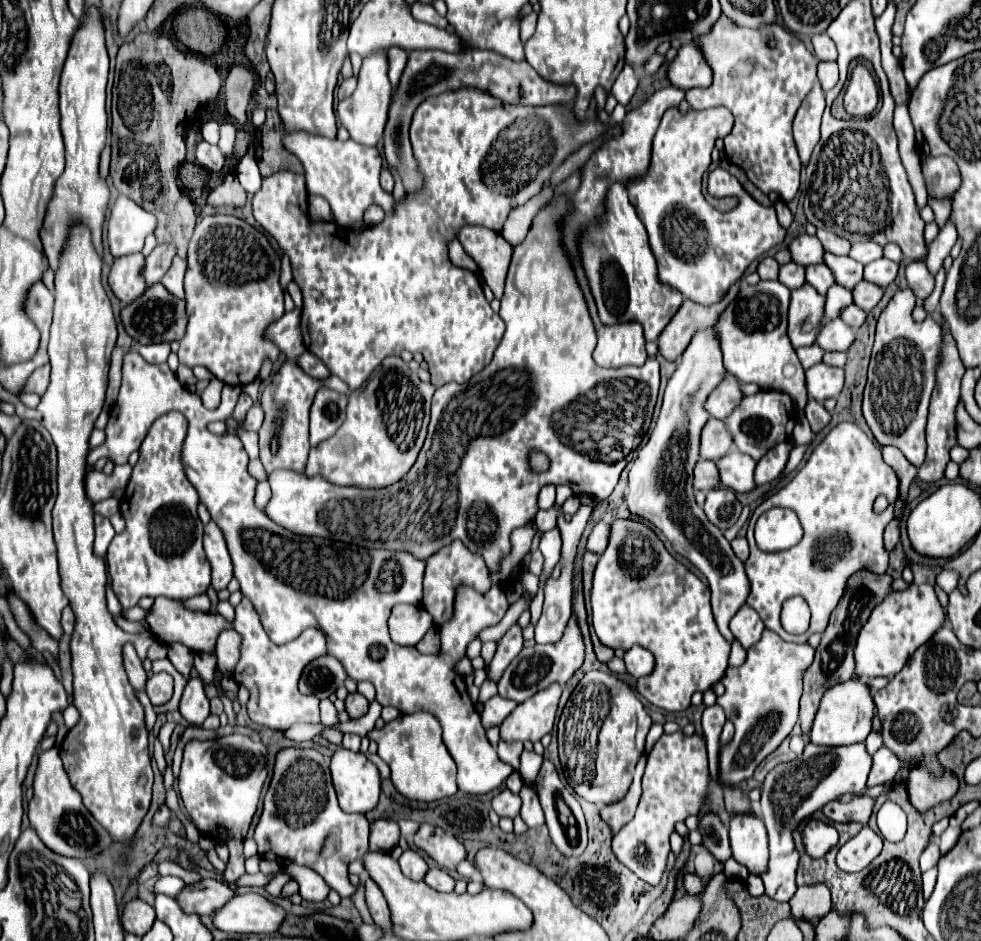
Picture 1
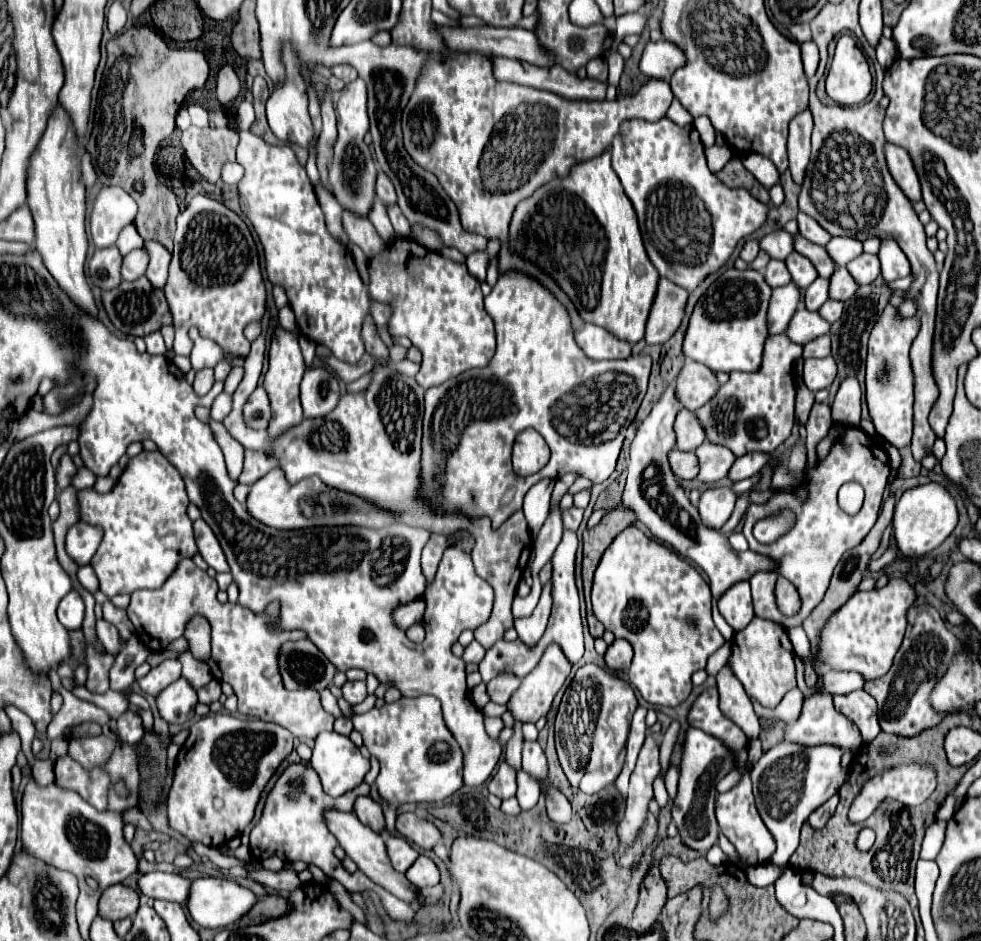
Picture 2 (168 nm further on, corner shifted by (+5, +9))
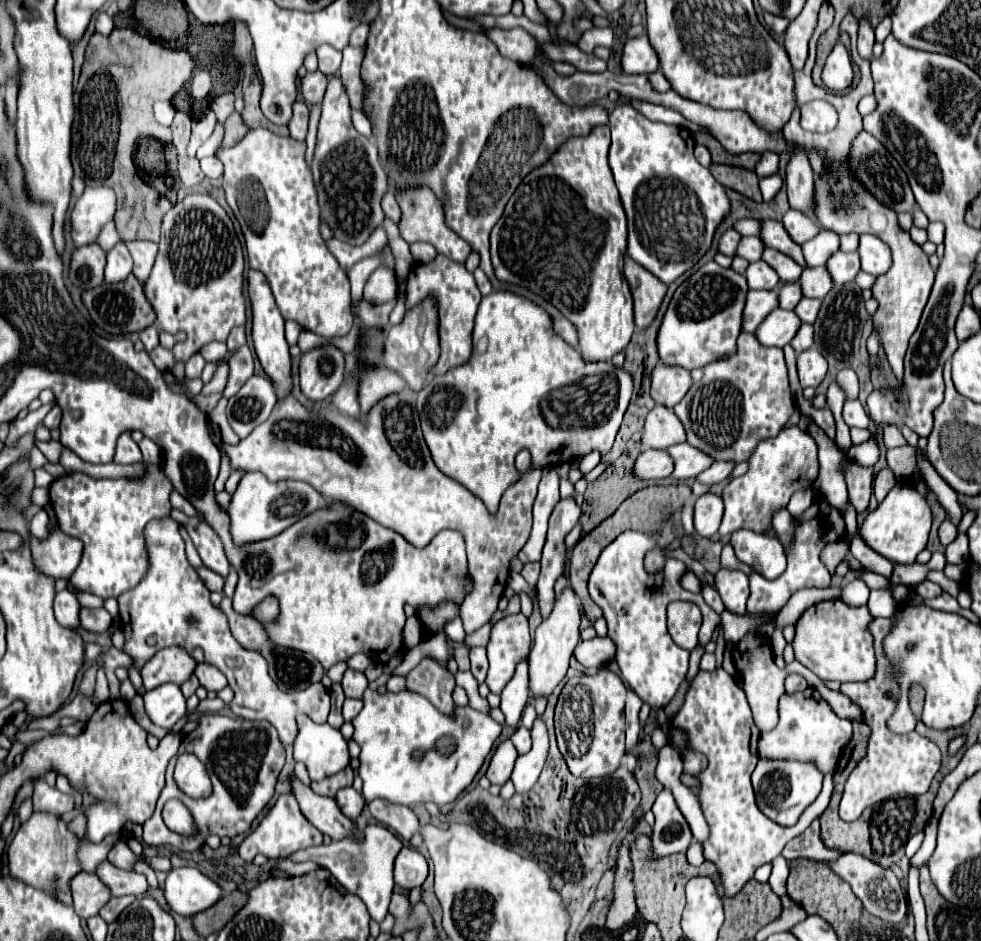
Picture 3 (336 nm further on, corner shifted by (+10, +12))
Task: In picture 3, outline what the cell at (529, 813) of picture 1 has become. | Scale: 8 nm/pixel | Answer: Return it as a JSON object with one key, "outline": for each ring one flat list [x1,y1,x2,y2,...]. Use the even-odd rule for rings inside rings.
{"outline":[[540,716,536,718,530,732,532,732,532,750,528,754,518,756,512,772,512,782,518,794,526,794,532,790,548,754,548,734]]}

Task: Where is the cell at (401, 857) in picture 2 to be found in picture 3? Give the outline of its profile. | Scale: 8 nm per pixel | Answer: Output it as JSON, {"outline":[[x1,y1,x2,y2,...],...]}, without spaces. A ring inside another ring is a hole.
{"outline":[[370,824,364,828,364,842,358,840,338,840,330,842,328,846,316,846,316,848,306,848,290,854,292,862,304,862,304,860,316,860,322,868,328,868,330,874,352,894,356,894,368,908,370,916,376,922,382,922,384,916,388,914,388,906,392,900,392,888,394,888,394,860,398,852,402,850,402,840,392,834,388,828,382,824]]}

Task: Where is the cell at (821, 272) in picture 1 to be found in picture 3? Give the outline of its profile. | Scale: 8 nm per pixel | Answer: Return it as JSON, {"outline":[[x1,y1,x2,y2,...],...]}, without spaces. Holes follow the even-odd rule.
{"outline":[[766,248,762,260,768,262,778,272,778,276,780,276,780,280,784,284,798,282,800,276,802,276,802,268,790,256,786,256,786,254,782,254,782,252,774,250,774,248]]}

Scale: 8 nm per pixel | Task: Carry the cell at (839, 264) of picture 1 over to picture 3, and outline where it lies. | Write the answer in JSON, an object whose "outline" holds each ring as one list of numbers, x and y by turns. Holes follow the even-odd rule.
{"outline":[[764,220,762,222,762,240,766,246,774,248,774,250,780,250,782,254,794,258,802,268,806,268,806,260,802,256,802,246,796,244,788,234,786,234,786,228,782,226,782,222,776,222,776,220]]}

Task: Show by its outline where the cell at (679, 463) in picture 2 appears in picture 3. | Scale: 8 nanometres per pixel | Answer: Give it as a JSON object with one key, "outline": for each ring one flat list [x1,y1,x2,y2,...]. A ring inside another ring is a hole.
{"outline":[[644,450,634,466,640,480,660,480,674,472,674,460,666,450]]}

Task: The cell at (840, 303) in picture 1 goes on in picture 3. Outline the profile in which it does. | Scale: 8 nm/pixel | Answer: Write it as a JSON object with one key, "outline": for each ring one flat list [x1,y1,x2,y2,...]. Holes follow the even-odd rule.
{"outline":[[798,282,784,284,778,294,780,294,780,308,784,308,784,310,794,310,798,306,798,302,802,300,802,296,804,296]]}

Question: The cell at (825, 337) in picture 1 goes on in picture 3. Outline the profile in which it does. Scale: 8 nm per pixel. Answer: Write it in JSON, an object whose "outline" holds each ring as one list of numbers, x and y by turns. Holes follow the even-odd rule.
{"outline":[[776,308,774,312,770,312,770,316,766,316,766,320,762,322,762,328,758,328,756,334,758,334,760,344,782,348,792,342,800,324,802,320,798,320,794,312]]}

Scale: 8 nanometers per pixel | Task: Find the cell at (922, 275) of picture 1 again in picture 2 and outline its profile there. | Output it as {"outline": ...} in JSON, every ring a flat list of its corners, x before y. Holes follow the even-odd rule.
{"outline":[[881,239,879,247,879,263,881,263,881,277,885,281,893,281,899,277,907,277,911,273,911,265,903,251,899,251,897,243,891,239]]}

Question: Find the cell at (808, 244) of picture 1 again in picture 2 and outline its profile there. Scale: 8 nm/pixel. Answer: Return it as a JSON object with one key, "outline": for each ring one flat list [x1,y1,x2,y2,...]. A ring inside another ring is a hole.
{"outline":[[773,231,759,239,759,249,771,259,785,259,789,253,793,253,793,235,787,231]]}

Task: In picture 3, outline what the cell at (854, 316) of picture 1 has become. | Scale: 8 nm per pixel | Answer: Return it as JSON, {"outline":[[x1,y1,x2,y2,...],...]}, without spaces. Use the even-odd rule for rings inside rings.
{"outline":[[802,298,798,308,794,310,798,314,798,318,806,324,814,324,818,318,818,312,822,308,822,300,814,300,814,298]]}

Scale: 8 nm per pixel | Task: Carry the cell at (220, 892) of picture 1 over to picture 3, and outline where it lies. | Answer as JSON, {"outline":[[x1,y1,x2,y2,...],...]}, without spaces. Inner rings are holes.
{"outline":[[102,862,96,868,96,874,110,888,112,896,126,896,126,894,142,896,148,892,148,880,144,874,118,870,118,868,110,866,108,862]]}

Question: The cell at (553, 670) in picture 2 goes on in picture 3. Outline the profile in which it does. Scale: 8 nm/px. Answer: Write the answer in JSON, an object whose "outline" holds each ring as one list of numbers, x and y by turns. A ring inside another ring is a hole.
{"outline":[[566,588,562,596,558,598,552,614,536,628,536,638,532,644,532,650,528,654,528,664,530,664,530,682,528,682,528,692,532,698,548,698,552,690,558,686,558,682,566,676,568,670,568,660,580,642,580,600,576,598,572,588]]}

